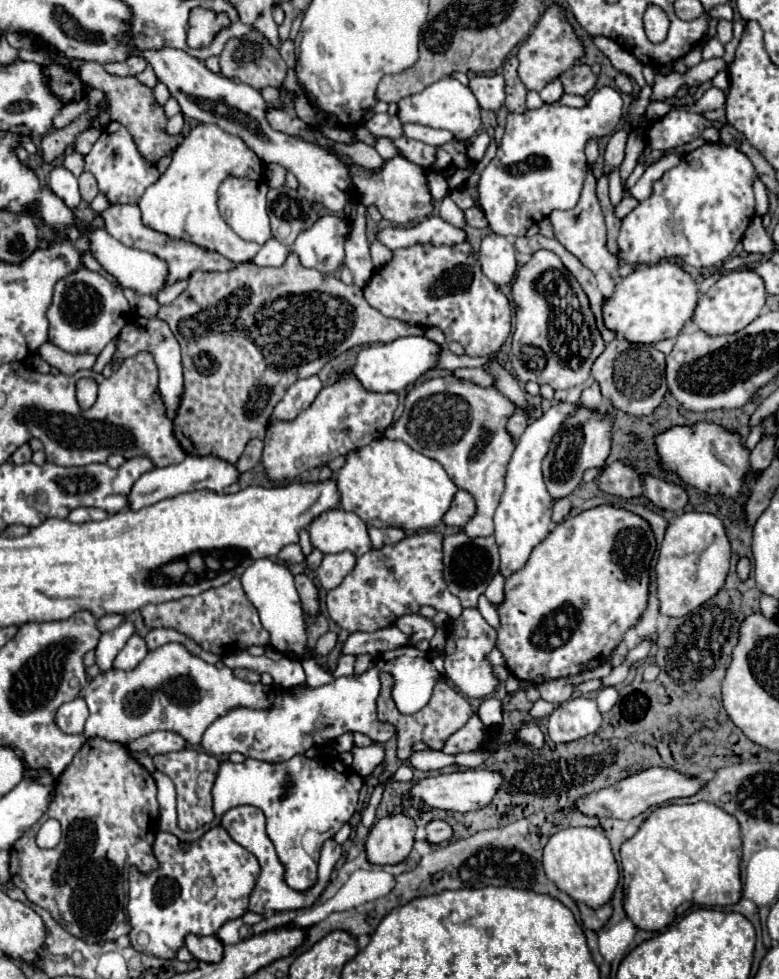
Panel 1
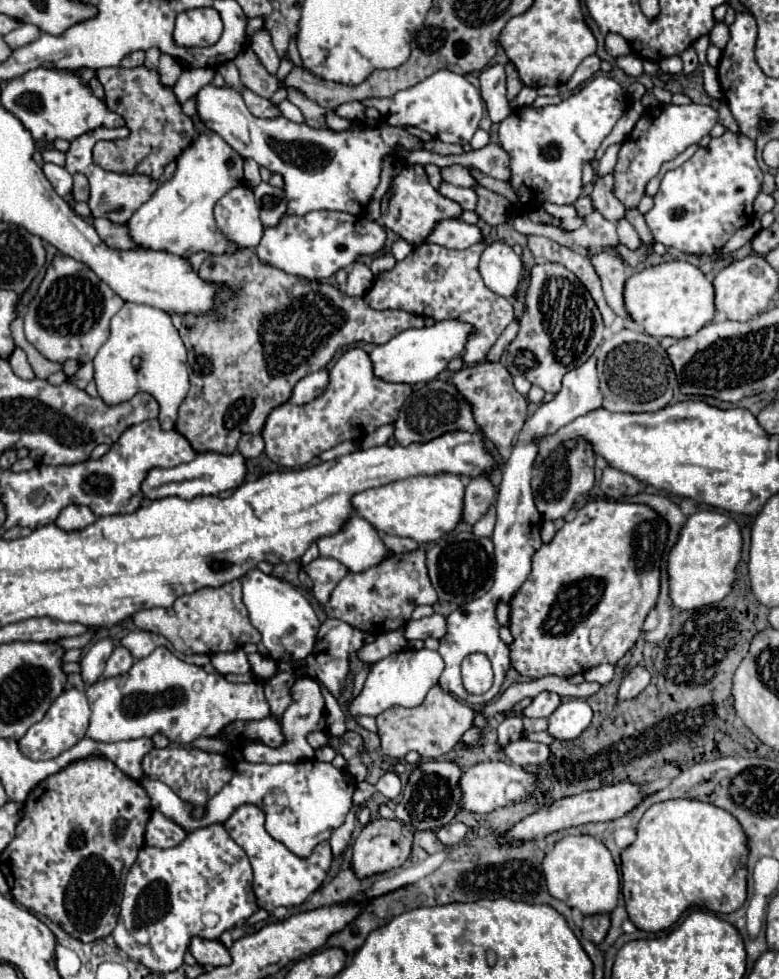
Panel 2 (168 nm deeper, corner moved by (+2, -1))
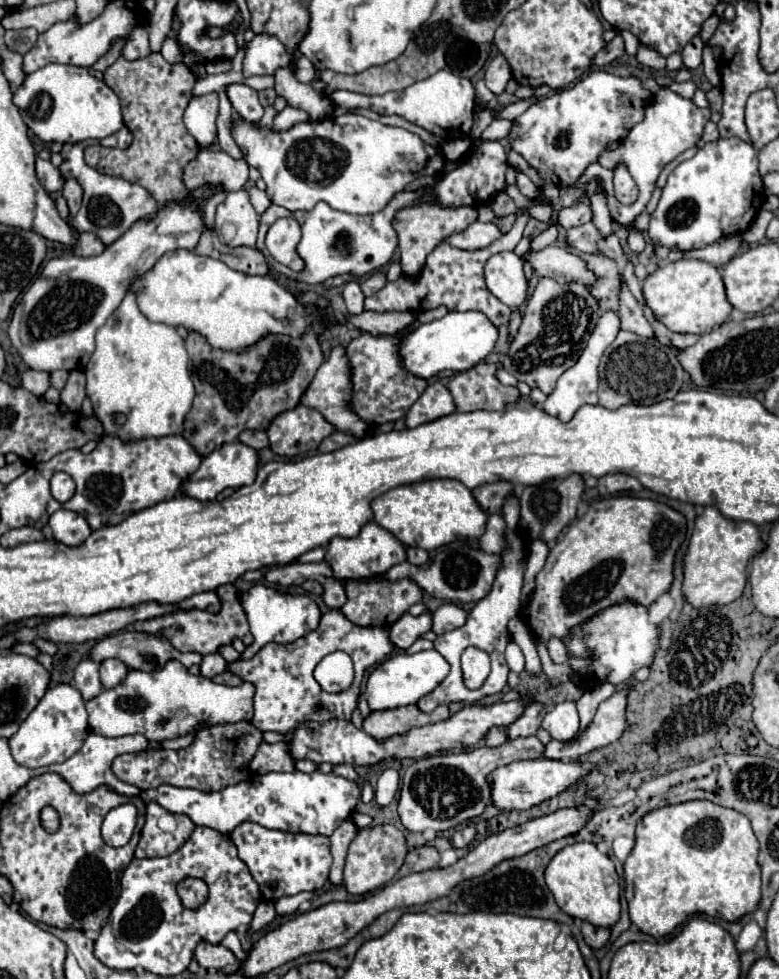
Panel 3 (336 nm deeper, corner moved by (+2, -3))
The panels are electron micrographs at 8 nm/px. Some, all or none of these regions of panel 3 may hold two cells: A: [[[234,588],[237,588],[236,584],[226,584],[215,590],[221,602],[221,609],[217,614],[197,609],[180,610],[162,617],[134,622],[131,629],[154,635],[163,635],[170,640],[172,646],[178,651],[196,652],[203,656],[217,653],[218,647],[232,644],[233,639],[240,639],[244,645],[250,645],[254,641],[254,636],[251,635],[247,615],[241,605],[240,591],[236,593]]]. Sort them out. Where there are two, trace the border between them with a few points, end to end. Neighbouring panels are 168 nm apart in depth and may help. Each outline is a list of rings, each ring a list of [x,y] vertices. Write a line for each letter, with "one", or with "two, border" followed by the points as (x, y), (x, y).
A: one

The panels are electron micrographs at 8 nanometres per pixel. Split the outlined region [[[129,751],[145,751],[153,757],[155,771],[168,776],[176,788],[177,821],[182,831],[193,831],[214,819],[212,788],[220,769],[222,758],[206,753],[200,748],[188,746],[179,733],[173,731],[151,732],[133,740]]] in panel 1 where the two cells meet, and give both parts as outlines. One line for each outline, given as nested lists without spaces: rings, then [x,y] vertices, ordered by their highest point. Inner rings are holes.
[[[160,730],[133,740],[127,747],[129,751],[145,751],[147,755],[153,757],[167,752],[176,752],[188,745],[179,733]]]
[[[188,746],[176,752],[153,756],[155,771],[168,776],[176,788],[177,821],[182,831],[193,831],[214,819],[212,788],[220,769],[222,758]]]

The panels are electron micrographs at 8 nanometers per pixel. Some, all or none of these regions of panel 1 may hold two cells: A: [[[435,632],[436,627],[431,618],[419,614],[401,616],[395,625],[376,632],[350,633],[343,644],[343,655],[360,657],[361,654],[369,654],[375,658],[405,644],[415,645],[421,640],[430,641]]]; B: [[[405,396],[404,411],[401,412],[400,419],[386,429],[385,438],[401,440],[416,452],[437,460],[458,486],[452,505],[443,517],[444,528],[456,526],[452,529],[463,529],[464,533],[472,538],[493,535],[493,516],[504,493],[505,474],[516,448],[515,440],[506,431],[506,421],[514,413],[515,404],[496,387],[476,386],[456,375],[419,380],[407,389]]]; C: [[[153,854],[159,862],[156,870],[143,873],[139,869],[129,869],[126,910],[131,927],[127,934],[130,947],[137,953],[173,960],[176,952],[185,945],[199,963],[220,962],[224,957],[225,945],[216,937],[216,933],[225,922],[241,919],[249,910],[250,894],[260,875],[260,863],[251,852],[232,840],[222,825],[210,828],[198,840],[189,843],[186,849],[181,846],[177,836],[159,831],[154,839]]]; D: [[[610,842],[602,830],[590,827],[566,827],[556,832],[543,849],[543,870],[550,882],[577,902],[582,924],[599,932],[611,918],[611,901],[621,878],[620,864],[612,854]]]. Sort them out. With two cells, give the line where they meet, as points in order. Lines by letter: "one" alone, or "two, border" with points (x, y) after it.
A: two, border (394, 625), (409, 637), (407, 643)
B: two, border (458, 489), (465, 489), (475, 500), (476, 507), (475, 513), (463, 526), (463, 529)
C: two, border (215, 935), (189, 933), (184, 939), (185, 944)
D: two, border (577, 903), (582, 902), (589, 907), (598, 907), (604, 903), (610, 903)

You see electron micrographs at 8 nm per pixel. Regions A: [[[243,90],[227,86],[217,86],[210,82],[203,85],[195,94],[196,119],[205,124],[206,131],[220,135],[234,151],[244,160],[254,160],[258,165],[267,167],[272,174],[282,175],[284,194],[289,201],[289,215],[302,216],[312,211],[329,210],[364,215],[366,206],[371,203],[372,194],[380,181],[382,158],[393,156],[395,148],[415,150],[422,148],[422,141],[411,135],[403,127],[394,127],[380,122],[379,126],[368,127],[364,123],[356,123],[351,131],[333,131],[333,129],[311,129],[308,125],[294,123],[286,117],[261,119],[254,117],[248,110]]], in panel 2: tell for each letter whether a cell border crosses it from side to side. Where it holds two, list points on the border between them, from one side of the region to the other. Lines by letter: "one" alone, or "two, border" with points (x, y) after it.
A: one

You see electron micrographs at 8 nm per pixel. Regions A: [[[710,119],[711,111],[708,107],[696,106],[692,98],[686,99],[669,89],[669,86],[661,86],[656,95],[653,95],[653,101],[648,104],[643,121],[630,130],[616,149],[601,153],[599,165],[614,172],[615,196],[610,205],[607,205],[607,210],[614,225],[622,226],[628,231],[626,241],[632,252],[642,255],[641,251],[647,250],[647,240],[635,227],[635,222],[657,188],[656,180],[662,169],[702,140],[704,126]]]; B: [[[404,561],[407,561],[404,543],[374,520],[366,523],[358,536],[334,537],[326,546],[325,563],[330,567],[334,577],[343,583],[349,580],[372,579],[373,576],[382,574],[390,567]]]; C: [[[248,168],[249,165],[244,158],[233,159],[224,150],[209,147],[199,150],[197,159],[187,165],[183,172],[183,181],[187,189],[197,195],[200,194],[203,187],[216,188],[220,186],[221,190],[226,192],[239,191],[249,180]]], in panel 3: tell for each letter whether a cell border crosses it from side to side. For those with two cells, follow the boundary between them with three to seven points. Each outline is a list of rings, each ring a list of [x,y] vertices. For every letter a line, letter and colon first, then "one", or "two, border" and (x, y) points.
A: two, border (612, 169), (623, 163), (638, 190), (634, 200), (628, 203), (621, 202), (615, 195)
B: one
C: one

